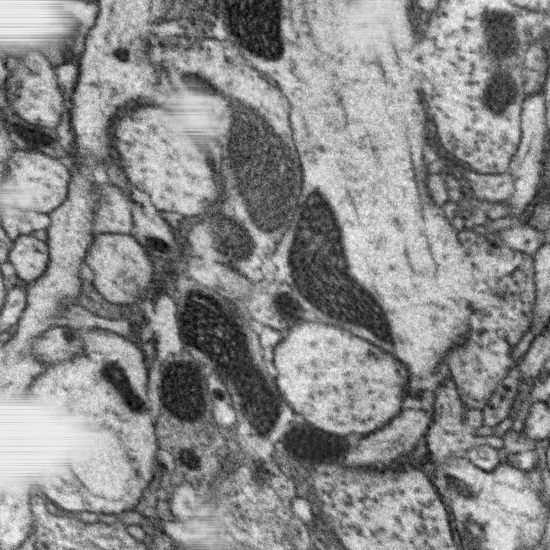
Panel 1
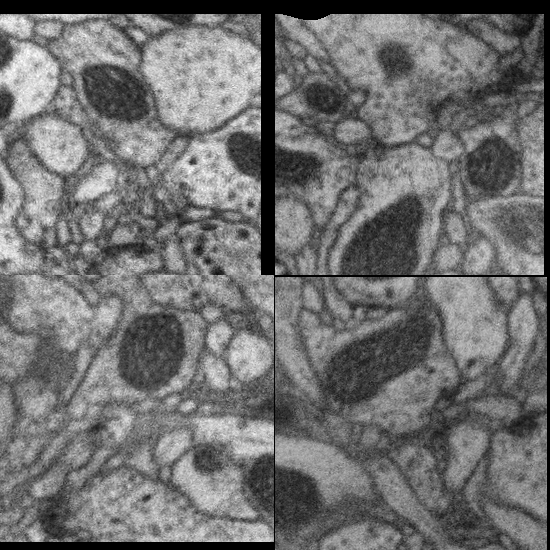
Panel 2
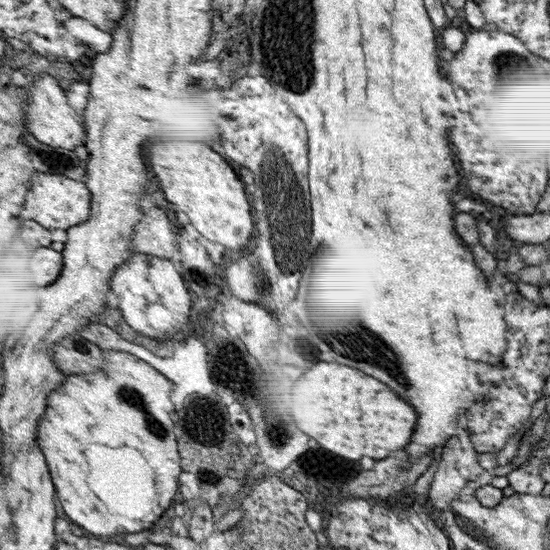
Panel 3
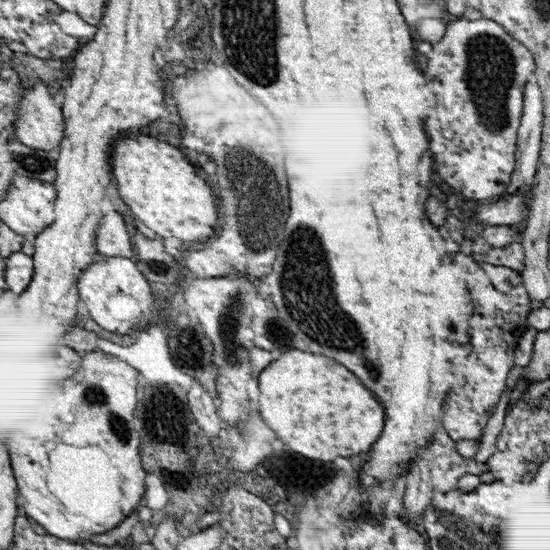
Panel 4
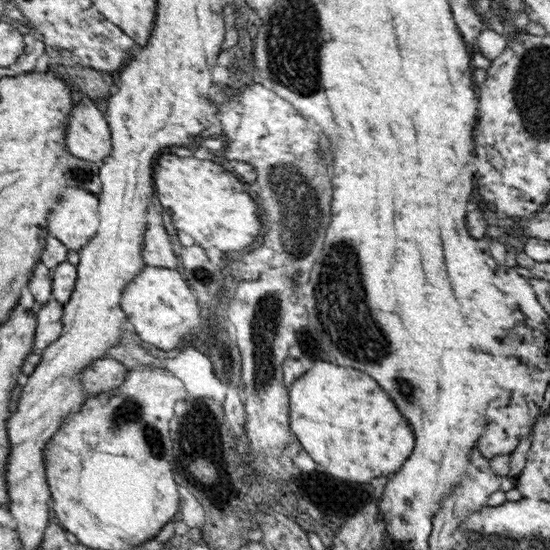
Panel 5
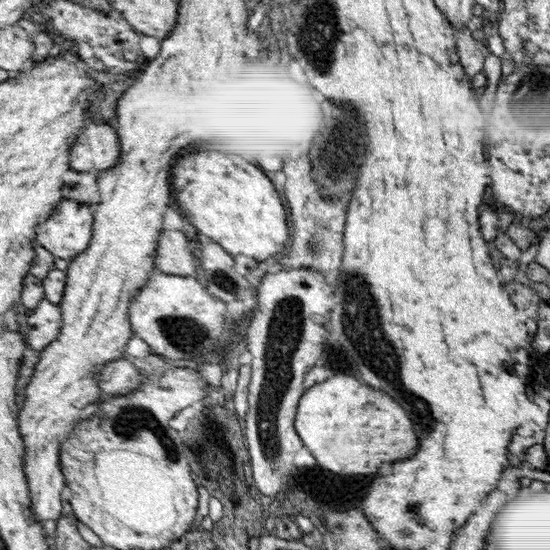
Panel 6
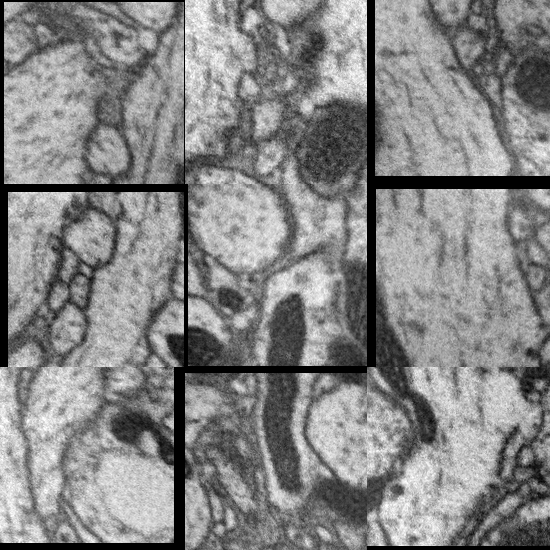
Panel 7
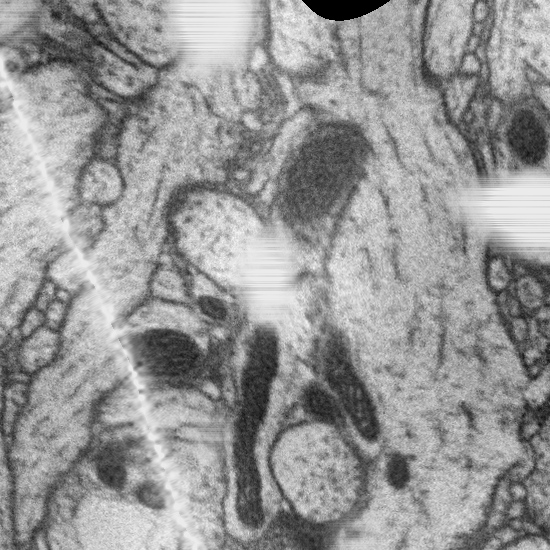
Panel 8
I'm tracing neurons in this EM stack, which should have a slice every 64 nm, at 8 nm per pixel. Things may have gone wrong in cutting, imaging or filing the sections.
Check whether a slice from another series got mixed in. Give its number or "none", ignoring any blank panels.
2

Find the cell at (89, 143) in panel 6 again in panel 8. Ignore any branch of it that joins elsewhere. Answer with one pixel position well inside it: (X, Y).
(105, 185)

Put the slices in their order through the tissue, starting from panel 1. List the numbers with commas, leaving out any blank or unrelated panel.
1, 3, 4, 5, 6, 7, 8

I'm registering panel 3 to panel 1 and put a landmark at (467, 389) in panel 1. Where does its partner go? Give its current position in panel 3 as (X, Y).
(476, 432)

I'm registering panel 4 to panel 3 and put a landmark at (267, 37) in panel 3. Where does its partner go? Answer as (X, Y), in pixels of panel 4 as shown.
(225, 22)

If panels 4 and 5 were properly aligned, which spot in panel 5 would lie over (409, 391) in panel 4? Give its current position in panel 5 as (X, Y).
(442, 402)

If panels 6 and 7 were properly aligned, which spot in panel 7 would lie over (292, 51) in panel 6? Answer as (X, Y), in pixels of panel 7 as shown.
(281, 63)

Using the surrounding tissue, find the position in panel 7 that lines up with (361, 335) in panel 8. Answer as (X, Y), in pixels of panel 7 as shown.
(392, 288)

